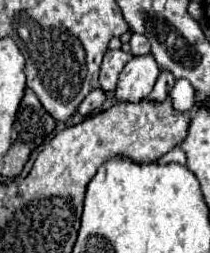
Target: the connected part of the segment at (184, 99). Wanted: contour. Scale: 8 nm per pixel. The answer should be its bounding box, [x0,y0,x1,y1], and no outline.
[171,80,193,110]

